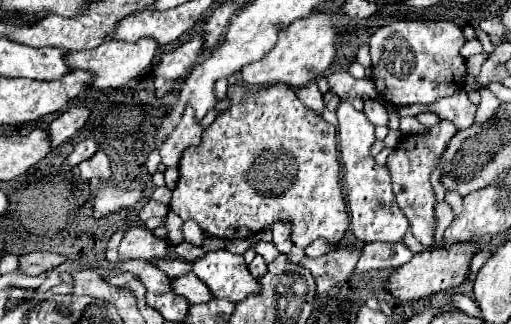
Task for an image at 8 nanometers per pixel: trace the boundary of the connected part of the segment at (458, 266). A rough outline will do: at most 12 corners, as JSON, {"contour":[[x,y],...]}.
{"contour":[[475,242],[415,254],[387,288],[399,302],[469,278]]}

